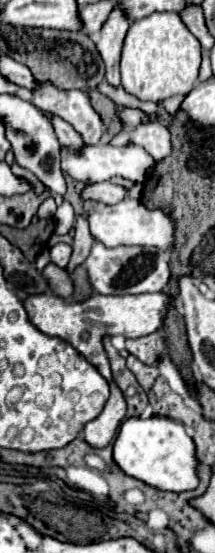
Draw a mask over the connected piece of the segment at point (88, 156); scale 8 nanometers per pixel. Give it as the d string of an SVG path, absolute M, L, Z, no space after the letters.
M96 144L96 146L84 146L80 156L76 156L68 150L62 150L62 170L68 172L74 180L82 180L82 182L104 182L112 176L120 176L130 182L144 184L146 174L152 174L154 168L156 168L156 160L140 146L116 148L110 144Z

